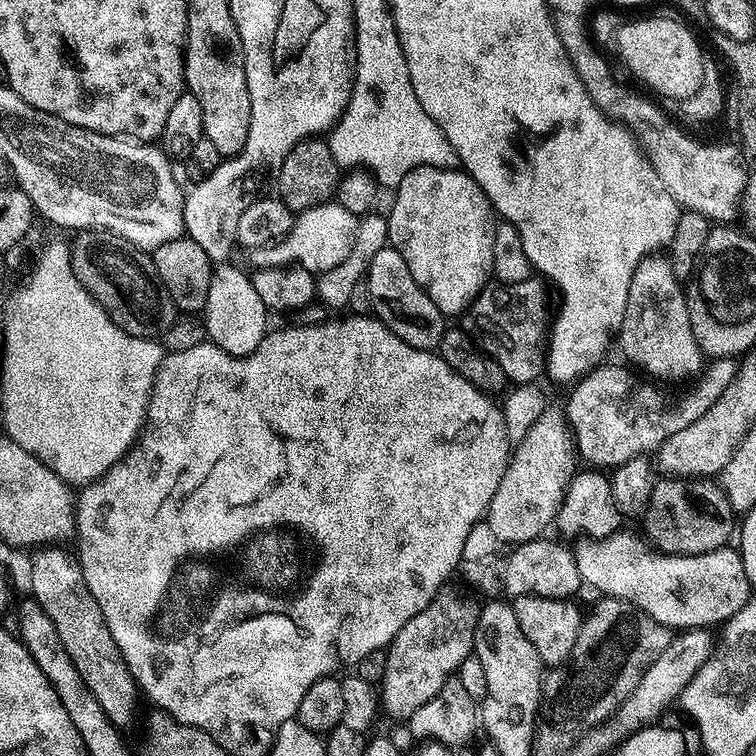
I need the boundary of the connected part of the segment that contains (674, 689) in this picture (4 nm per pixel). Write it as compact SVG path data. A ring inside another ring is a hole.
M690 628L681 631L673 635L666 650L662 650L662 654L654 658L654 662L644 671L634 694L630 694L628 700L632 704L638 702L639 725L647 726L657 718L663 717L660 715L663 714L664 708L670 707L671 704L675 705L679 701L682 690L692 681L694 674L698 674L698 670L702 670L702 666L706 666L708 659L714 655L712 634L707 628Z

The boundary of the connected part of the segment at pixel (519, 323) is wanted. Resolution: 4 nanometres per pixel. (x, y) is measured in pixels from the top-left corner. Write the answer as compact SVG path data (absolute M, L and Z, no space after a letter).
M533 278L526 282L513 284L489 283L477 294L470 309L472 324L480 331L479 347L491 356L502 370L505 381L517 384L536 384L539 376L546 372L546 341L550 335L550 308L548 312L548 292L545 281Z

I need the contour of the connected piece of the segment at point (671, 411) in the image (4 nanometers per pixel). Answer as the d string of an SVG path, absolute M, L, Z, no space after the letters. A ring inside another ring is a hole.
M718 356L707 365L706 380L702 381L693 392L680 396L675 400L667 396L660 387L647 379L639 380L631 367L605 362L593 368L587 376L576 381L568 396L566 409L567 425L575 441L575 450L585 465L595 466L600 470L611 470L620 464L630 462L639 456L647 457L655 453L666 442L666 438L678 434L678 430L686 430L718 398L722 398L722 390L734 382L734 374L738 367L737 357Z

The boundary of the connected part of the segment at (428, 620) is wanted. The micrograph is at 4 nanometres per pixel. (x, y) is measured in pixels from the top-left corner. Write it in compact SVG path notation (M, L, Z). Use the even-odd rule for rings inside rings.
M452 587L441 588L440 593L430 602L430 606L426 606L422 614L414 614L414 618L410 618L410 622L406 622L402 630L398 630L398 634L386 649L388 656L382 681L382 704L383 707L385 704L394 716L407 718L414 714L414 710L418 710L418 706L426 706L426 702L430 702L430 698L434 698L434 694L442 690L444 683L453 674L459 673L462 662L466 662L466 658L473 655L474 634L478 626L481 605L476 604L474 597L467 596L466 593Z

